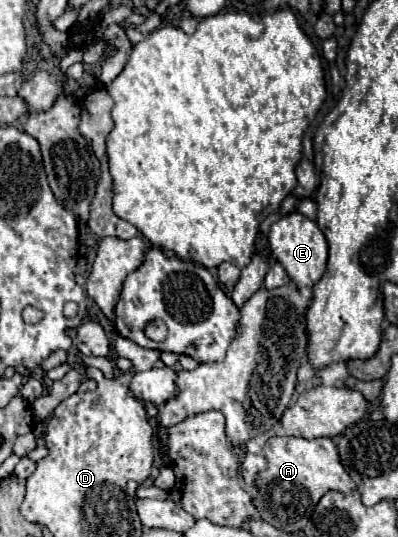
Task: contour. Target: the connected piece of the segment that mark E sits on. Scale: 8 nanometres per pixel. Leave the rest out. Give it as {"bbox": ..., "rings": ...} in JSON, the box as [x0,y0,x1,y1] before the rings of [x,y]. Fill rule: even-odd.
{"bbox":[269,212,327,286],"rings":[[[289,212],[281,220],[277,220],[271,230],[269,230],[269,246],[273,256],[277,258],[279,264],[289,272],[291,280],[297,286],[313,286],[323,274],[325,274],[325,264],[327,264],[327,240],[319,226],[303,216],[301,212]]]}

